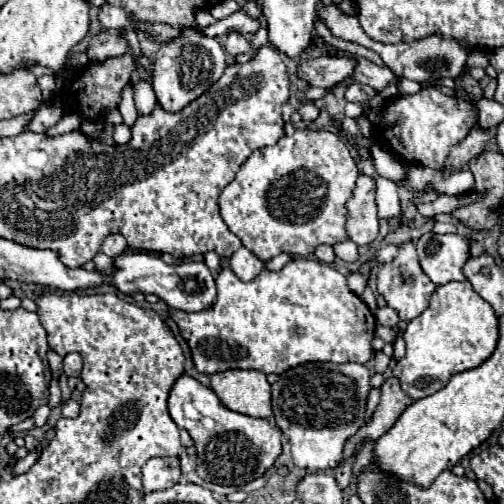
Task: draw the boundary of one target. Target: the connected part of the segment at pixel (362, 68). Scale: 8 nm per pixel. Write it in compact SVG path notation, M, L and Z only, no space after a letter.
M338 52L338 56L354 56L358 60L358 66L352 74L354 80L360 82L360 84L372 86L376 92L382 92L390 82L394 82L396 86L400 84L400 78L388 66L376 66L374 62L362 58L362 56L350 54L350 52Z

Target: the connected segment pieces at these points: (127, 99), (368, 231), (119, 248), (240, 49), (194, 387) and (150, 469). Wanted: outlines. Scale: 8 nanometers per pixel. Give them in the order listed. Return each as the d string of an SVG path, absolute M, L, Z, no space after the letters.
M126 84L126 86L124 86L124 90L122 90L122 100L120 100L120 104L118 104L118 110L120 110L122 118L124 118L124 124L134 126L134 122L136 122L136 118L138 118L138 112L136 112L136 108L134 108L132 84Z
M358 176L352 196L348 198L346 212L346 232L352 242L358 246L368 246L376 240L378 234L378 216L376 216L376 182L370 176Z
M110 234L104 242L102 242L102 252L106 254L106 256L120 256L122 252L126 252L126 248L128 248L128 244L126 244L126 240L124 240L124 236L122 234Z
M232 32L232 34L228 34L228 40L226 40L226 44L224 44L224 50L230 54L230 56L238 56L238 54L246 54L246 52L250 52L250 42L246 40L246 36L242 36L242 34L238 34L238 32Z
M180 376L170 392L168 410L178 428L188 430L198 456L198 476L206 482L242 486L260 478L282 454L282 432L266 418L252 418L226 408L216 392L192 376Z
M174 456L150 458L142 468L144 492L166 490L180 482L180 460Z

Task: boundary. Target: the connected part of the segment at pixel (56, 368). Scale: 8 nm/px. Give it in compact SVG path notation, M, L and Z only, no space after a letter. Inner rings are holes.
M49 350L47 353L47 360L52 372L52 377L54 379L59 379L63 367L63 358L53 350Z

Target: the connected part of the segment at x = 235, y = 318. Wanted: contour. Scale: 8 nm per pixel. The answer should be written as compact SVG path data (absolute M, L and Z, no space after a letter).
M296 258L278 272L264 270L252 282L242 282L230 268L224 268L216 278L216 286L218 300L212 308L196 314L172 310L172 318L180 326L180 332L192 350L198 372L214 374L228 368L254 368L264 374L282 374L288 368L306 362L366 364L374 356L370 344L376 328L374 316L370 308L346 286L346 278L328 264Z

